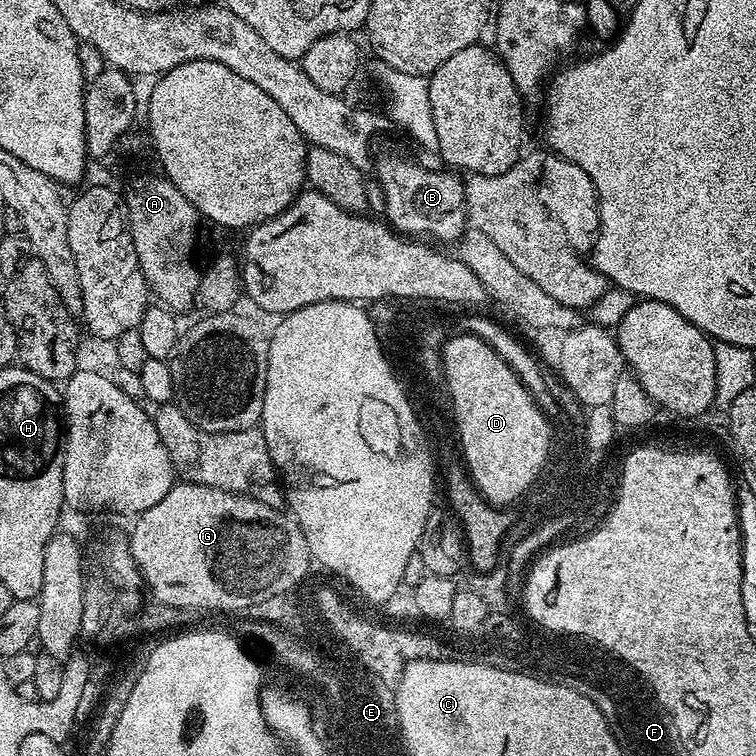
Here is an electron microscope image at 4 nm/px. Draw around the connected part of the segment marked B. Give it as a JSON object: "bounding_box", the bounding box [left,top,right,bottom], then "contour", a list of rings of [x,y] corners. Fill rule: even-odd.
{"bounding_box":[376,139,467,243],"contour":[[[383,139],[376,152],[376,174],[383,185],[385,221],[401,235],[423,236],[428,234],[444,242],[455,243],[467,228],[464,183],[455,173],[427,171],[414,161],[407,148],[400,144],[396,156],[404,161],[404,171],[398,167],[396,156],[391,152],[392,144]]]}

